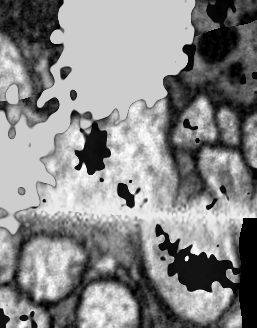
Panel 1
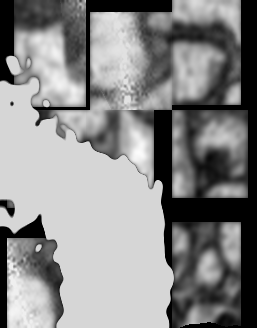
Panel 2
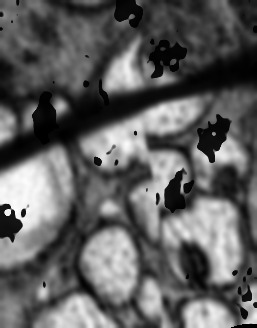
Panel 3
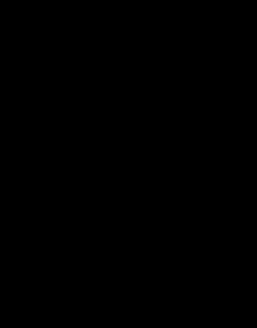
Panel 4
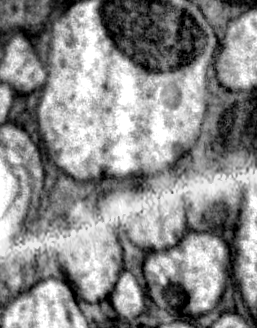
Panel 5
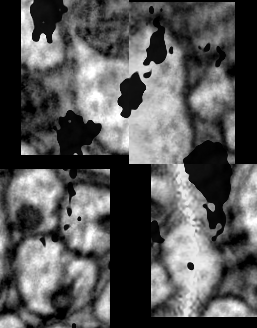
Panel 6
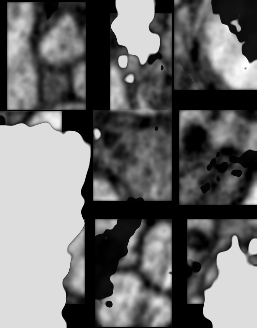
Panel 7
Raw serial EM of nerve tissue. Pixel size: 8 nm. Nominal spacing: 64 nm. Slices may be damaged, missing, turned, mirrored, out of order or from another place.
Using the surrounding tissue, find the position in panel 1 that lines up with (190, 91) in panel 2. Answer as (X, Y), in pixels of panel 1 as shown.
(49, 291)

